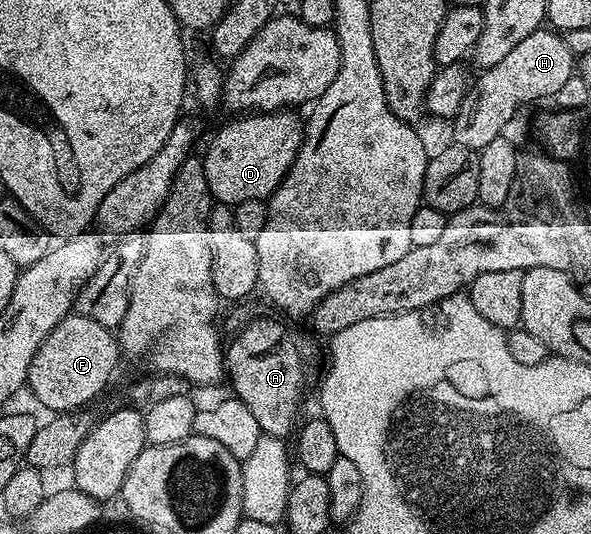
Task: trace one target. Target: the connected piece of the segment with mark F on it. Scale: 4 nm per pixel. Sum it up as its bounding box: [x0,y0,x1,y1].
[27,313,120,413]

